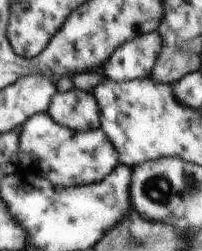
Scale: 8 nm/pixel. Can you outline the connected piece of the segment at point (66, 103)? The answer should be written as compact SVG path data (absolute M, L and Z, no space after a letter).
M78 88L57 92L46 111L58 124L73 131L94 130L101 126L101 108L91 91Z

